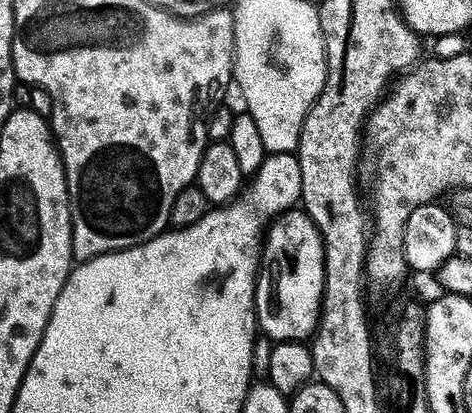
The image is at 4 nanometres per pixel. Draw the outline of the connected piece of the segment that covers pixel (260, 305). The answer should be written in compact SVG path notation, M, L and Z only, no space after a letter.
M291 211L277 218L268 230L264 246L262 268L258 279L258 296L256 312L258 327L263 334L267 333L274 343L306 343L315 336L322 324L322 305L326 302L326 248L324 239L304 211Z

